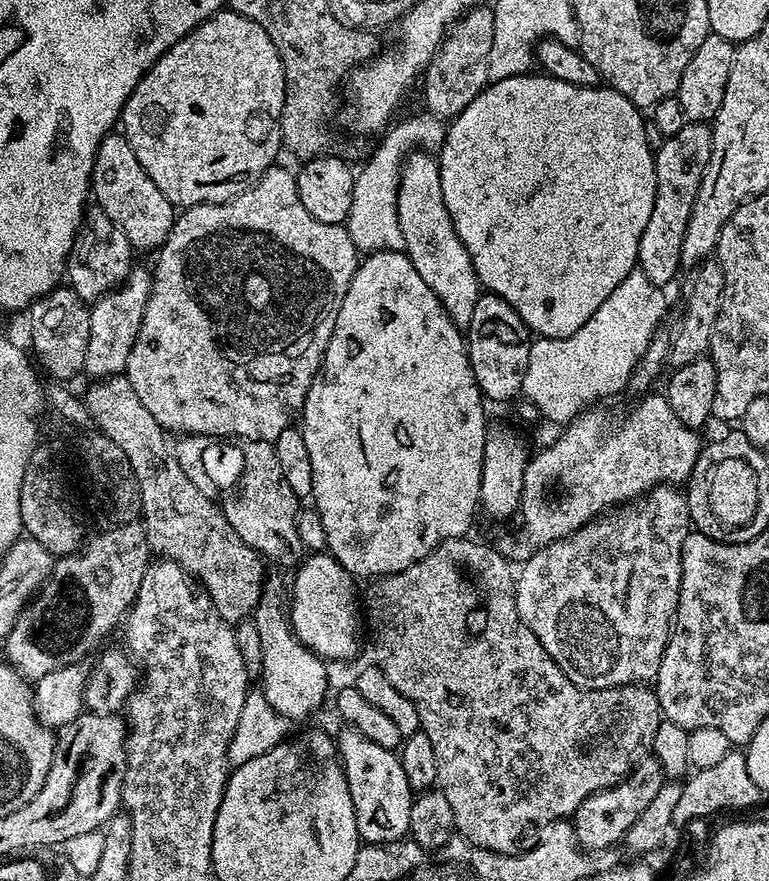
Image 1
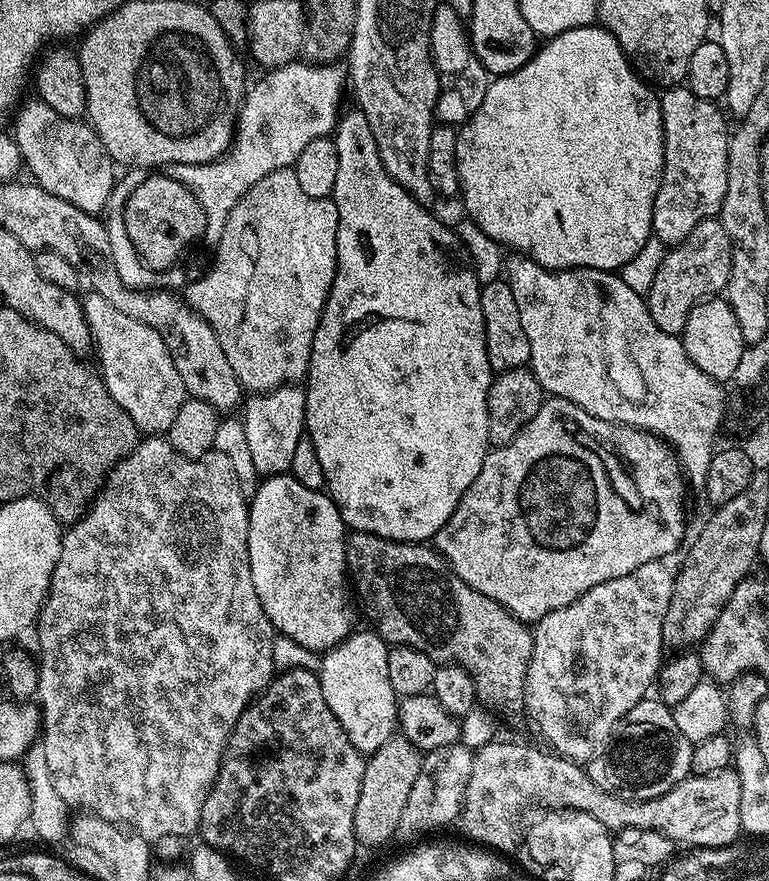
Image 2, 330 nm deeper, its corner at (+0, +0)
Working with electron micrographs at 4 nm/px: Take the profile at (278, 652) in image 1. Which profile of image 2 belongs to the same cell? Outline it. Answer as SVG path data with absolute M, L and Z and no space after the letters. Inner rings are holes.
M299 383L283 384L281 388L275 388L269 392L258 392L249 395L242 404L242 419L246 430L246 447L250 449L250 458L254 462L254 470L257 477L278 476L288 474L292 471L294 462L294 450L298 442L305 439L306 429L304 419L306 418L305 389Z

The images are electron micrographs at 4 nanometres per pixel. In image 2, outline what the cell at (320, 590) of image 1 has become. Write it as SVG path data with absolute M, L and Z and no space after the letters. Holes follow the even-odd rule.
M291 474L263 477L256 485L256 493L250 497L248 549L250 574L254 578L258 602L262 602L262 610L277 633L294 638L294 642L306 646L306 650L323 654L354 631L352 623L356 620L356 612L358 616L358 608L350 591L345 535L344 519L327 491L310 490L310 486L302 486L302 482L295 480Z

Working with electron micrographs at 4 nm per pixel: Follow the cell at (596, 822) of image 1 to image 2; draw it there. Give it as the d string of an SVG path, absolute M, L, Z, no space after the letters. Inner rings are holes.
M645 698L624 715L612 740L603 752L587 761L590 778L606 790L627 800L649 800L666 794L678 782L682 782L692 772L692 744L678 730L672 717L672 709L661 704L659 699Z

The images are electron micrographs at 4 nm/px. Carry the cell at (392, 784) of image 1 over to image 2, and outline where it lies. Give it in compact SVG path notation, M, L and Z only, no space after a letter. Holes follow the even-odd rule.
M375 630L368 632L353 631L340 644L323 653L320 661L319 678L322 686L322 698L326 698L326 706L334 710L334 718L342 722L342 730L354 742L354 746L360 752L371 754L382 746L382 742L390 739L398 728L398 697L394 686L390 686L390 674L386 667L389 645Z

